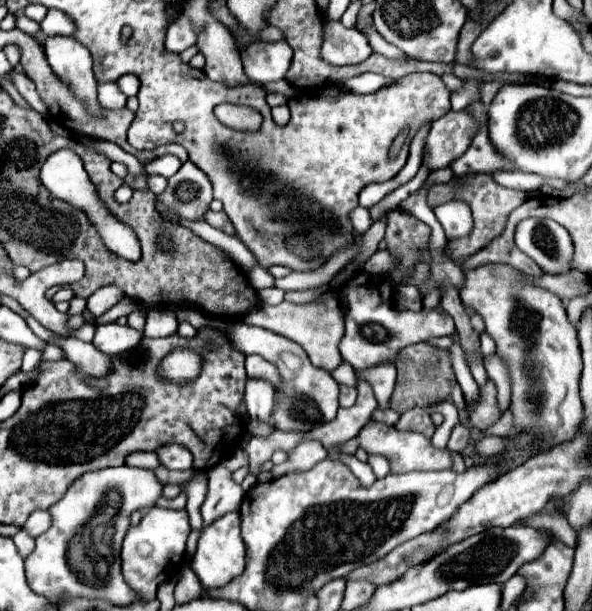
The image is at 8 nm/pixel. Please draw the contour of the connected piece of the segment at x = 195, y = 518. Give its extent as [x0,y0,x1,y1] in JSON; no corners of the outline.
[184,471,206,529]

